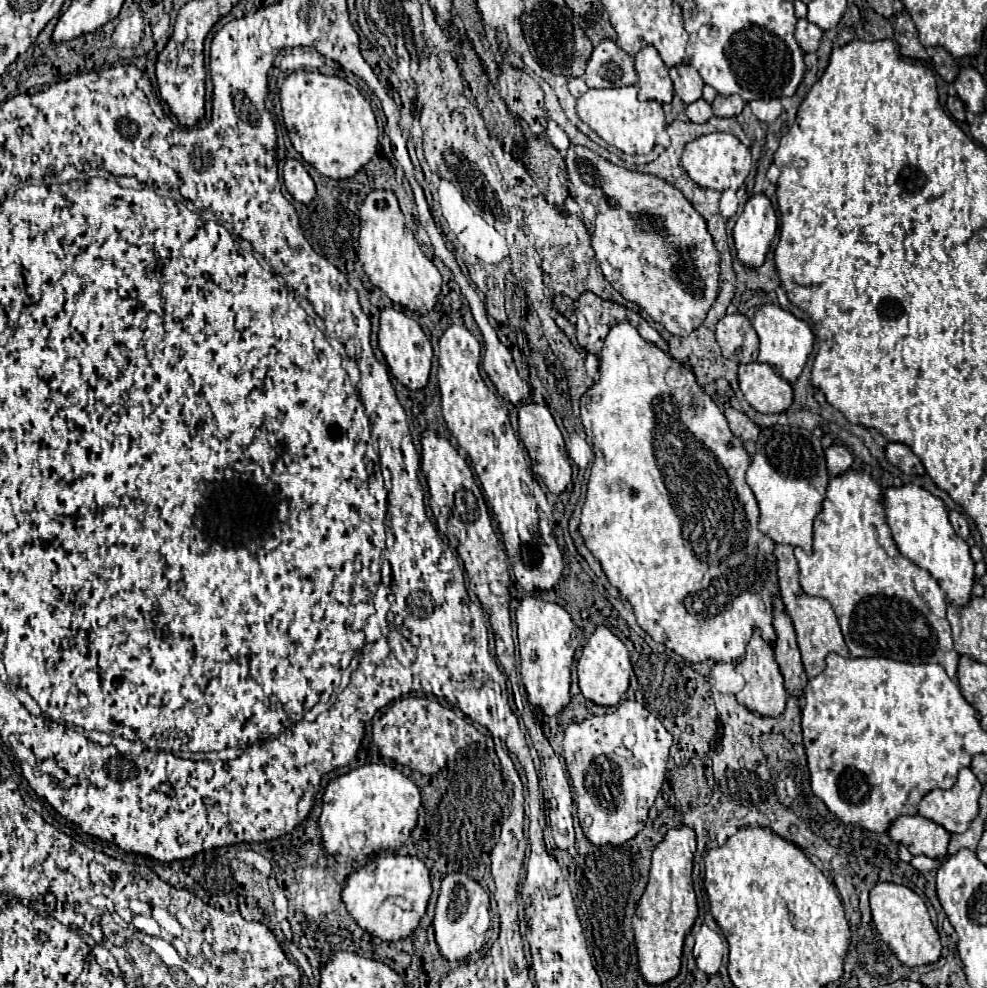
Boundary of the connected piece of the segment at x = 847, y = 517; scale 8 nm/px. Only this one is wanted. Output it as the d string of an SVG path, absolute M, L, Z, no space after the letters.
M867 472L841 474L839 478L831 478L827 486L827 496L823 500L823 510L815 518L815 540L813 554L805 554L795 548L795 558L799 560L799 582L801 588L809 596L819 596L831 602L843 638L851 650L853 658L869 658L883 656L891 660L925 664L937 662L945 668L949 678L957 676L959 654L953 648L951 626L945 618L945 594L937 580L927 572L915 566L911 560L903 558L893 542L891 530L885 524L885 510L881 506L883 488L879 482Z

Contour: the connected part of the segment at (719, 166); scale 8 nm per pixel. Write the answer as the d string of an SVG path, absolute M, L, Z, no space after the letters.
M711 132L703 134L689 144L685 144L685 150L681 154L681 166L685 168L687 176L699 184L701 188L711 188L711 190L739 190L749 174L751 168L751 152L749 148L735 138L729 132Z

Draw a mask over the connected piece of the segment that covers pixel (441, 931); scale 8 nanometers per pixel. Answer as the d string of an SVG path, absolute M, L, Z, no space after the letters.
M453 872L443 878L439 900L435 906L435 940L439 946L439 952L449 962L463 960L469 954L475 954L481 950L489 940L489 928L491 928L491 916L489 916L489 894L471 878L465 874Z

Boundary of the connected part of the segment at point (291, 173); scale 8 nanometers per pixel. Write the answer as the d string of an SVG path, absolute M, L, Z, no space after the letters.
M287 160L285 168L283 168L283 180L285 186L289 190L289 194L303 204L309 204L315 196L315 184L309 176L309 172L305 170L305 166L297 160Z

